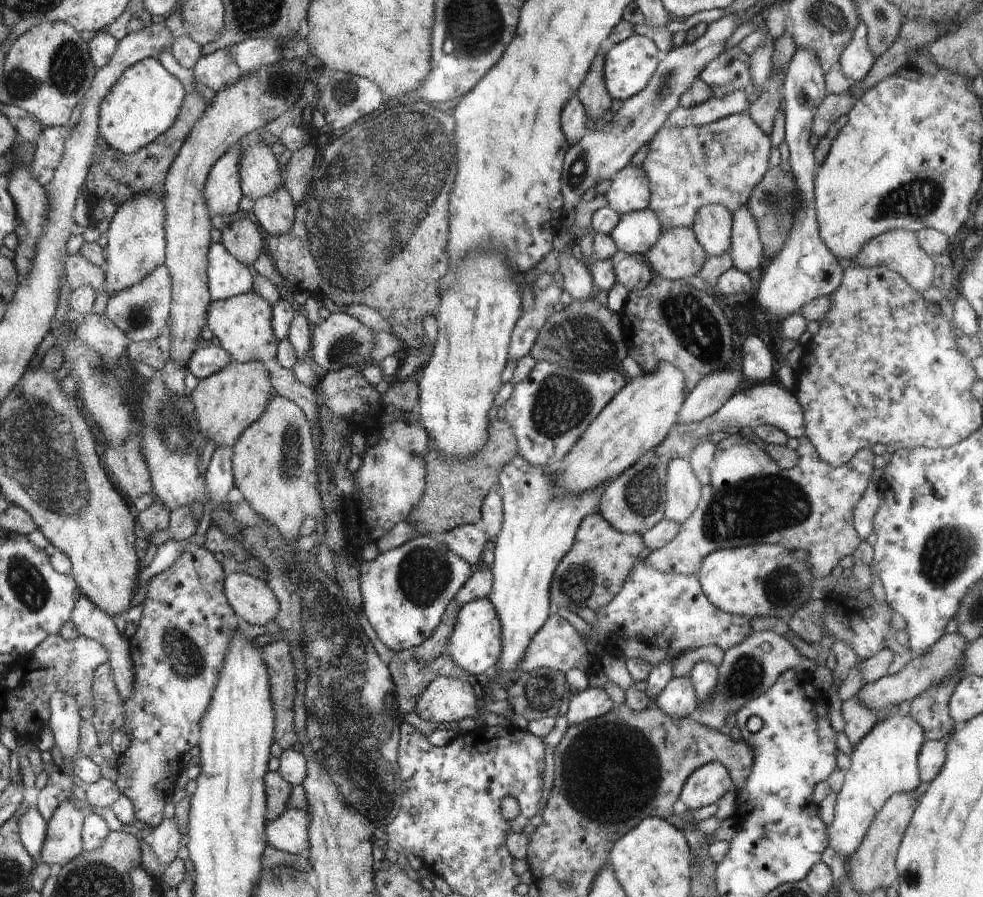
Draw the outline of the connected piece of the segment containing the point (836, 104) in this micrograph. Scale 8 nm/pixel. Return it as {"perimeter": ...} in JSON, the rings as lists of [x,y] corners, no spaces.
{"perimeter":[[[849,91],[844,94],[827,93],[814,115],[812,134],[818,138],[826,135],[831,124],[837,122],[842,114],[849,114],[857,99]]]}

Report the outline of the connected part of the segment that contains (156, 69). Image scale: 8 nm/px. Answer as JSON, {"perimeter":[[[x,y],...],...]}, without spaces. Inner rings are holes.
{"perimeter":[[[154,57],[135,62],[122,74],[100,105],[100,134],[106,145],[124,154],[136,153],[175,124],[184,100],[184,84]]]}

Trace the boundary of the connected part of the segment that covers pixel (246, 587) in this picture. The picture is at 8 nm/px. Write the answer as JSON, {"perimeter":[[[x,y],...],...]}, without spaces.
{"perimeter":[[[228,573],[223,589],[240,618],[253,625],[273,626],[279,614],[279,601],[263,579],[246,573]]]}

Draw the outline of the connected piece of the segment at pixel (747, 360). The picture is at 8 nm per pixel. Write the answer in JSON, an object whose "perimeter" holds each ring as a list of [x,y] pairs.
{"perimeter":[[[757,333],[747,337],[740,346],[740,352],[743,356],[741,370],[743,376],[746,376],[748,380],[764,382],[772,376],[772,372],[774,372],[773,352],[768,349],[764,340],[760,339]]]}

